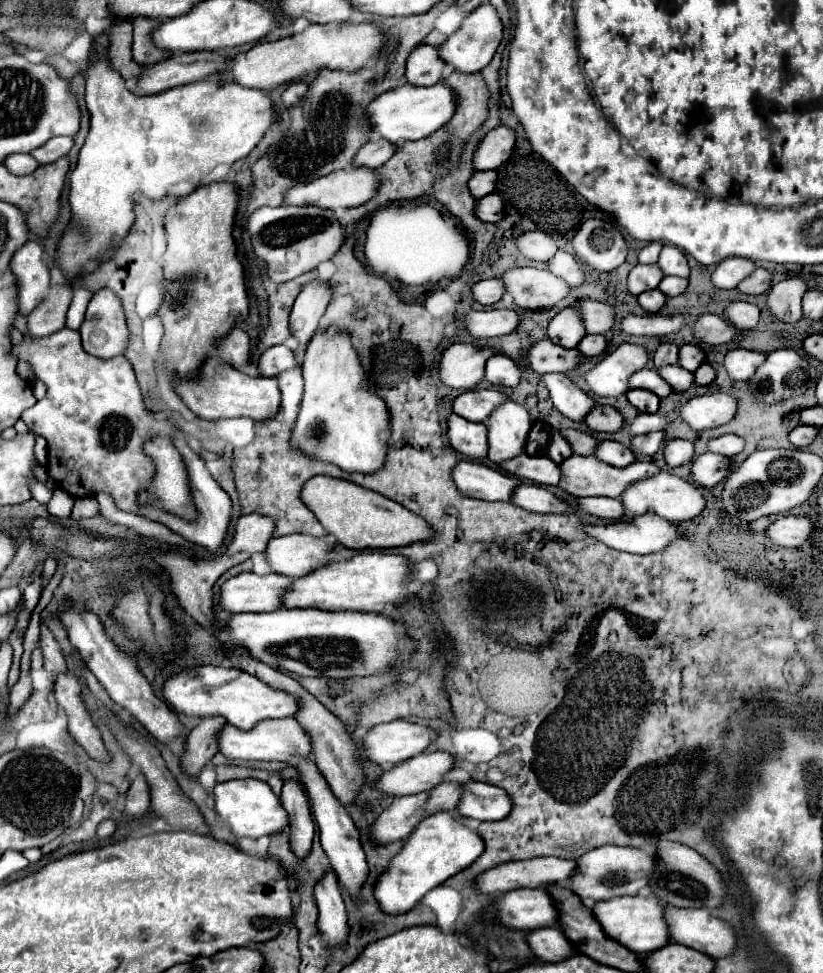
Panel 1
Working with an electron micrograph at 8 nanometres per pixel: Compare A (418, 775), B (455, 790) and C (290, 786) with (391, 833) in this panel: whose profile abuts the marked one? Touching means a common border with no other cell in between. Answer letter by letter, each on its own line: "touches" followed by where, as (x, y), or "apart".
A: touches (410, 794)
B: touches (426, 804)
C: apart

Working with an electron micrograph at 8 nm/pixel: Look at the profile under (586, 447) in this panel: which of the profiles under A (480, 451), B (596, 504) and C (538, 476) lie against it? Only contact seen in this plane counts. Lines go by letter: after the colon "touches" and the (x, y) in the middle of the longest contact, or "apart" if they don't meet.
A: apart
B: apart
C: apart

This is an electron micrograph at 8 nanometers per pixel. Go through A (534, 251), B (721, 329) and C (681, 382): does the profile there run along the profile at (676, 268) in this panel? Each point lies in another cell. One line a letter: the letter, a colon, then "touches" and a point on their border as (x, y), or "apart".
A: apart
B: apart
C: apart

